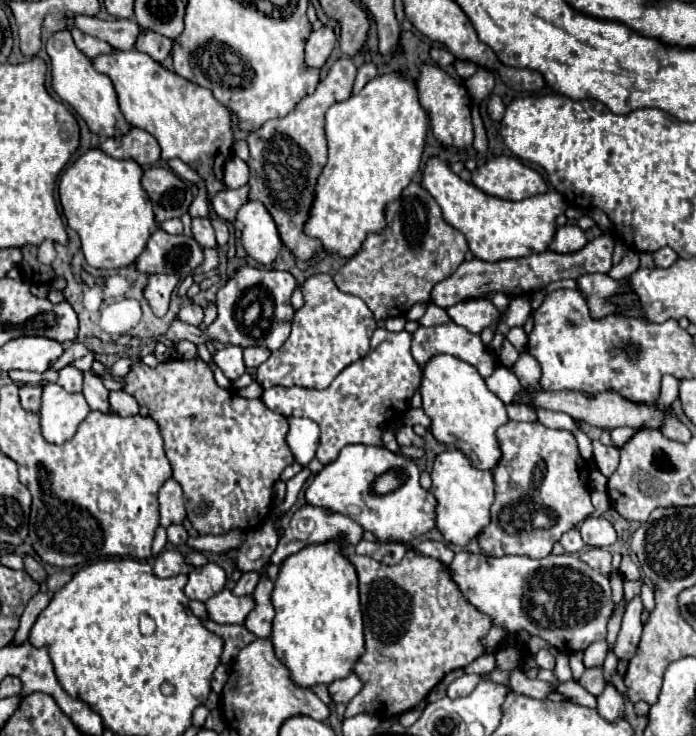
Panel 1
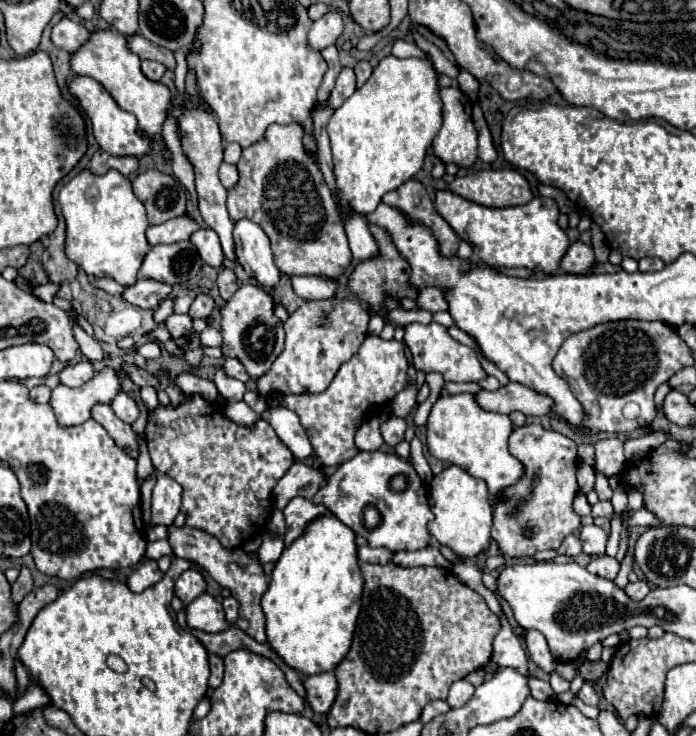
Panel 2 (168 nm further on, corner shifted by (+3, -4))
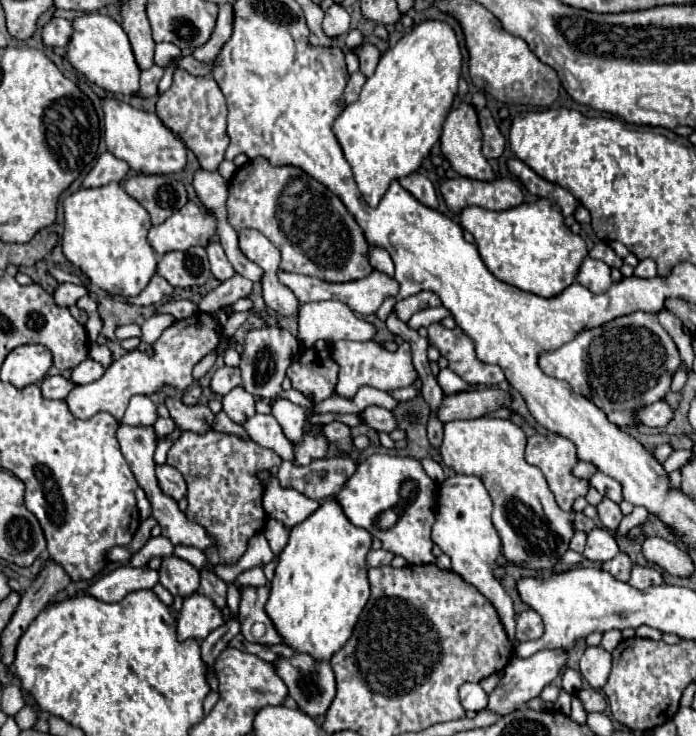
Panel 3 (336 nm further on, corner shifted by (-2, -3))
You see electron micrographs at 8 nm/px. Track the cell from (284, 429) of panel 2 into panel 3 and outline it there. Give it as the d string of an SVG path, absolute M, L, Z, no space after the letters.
M280 399L272 403L272 415L280 423L284 435L294 443L302 443L304 439L304 427L306 427L306 411L288 399Z

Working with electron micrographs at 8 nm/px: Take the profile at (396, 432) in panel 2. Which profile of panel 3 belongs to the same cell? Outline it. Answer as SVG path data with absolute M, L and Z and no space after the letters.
M374 405L366 407L362 411L362 417L364 417L366 425L372 427L372 429L376 429L378 433L392 433L398 427L396 417L392 415L392 411L382 409L382 407L374 407Z

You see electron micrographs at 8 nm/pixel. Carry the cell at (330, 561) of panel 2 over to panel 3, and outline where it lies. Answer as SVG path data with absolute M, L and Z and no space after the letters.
M326 499L304 523L290 531L288 545L280 553L276 575L272 579L266 613L272 619L276 631L282 635L284 643L296 653L302 651L306 655L314 655L314 659L328 661L334 651L340 651L346 645L370 597L370 585L366 577L366 553L370 551L370 543L370 533L366 529L354 527L334 499Z

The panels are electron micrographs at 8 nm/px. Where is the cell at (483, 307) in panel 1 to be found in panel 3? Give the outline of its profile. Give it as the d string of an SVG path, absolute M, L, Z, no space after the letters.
M432 307L432 309L422 309L418 313L412 315L412 319L408 321L408 327L418 329L418 327L428 327L432 323L442 321L444 317L450 317L450 311L446 311L446 307Z

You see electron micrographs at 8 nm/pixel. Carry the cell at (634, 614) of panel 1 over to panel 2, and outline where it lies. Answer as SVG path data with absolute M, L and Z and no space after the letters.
M637 580L637 582L629 582L627 586L625 586L625 594L629 596L629 598L633 598L633 600L643 600L647 594L649 594L649 584L645 582L645 580Z

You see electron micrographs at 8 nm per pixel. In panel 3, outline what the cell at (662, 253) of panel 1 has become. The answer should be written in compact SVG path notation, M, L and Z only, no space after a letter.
M642 259L642 261L638 263L638 267L634 269L634 275L636 275L636 277L656 277L656 275L658 275L656 261L654 261L654 259Z

